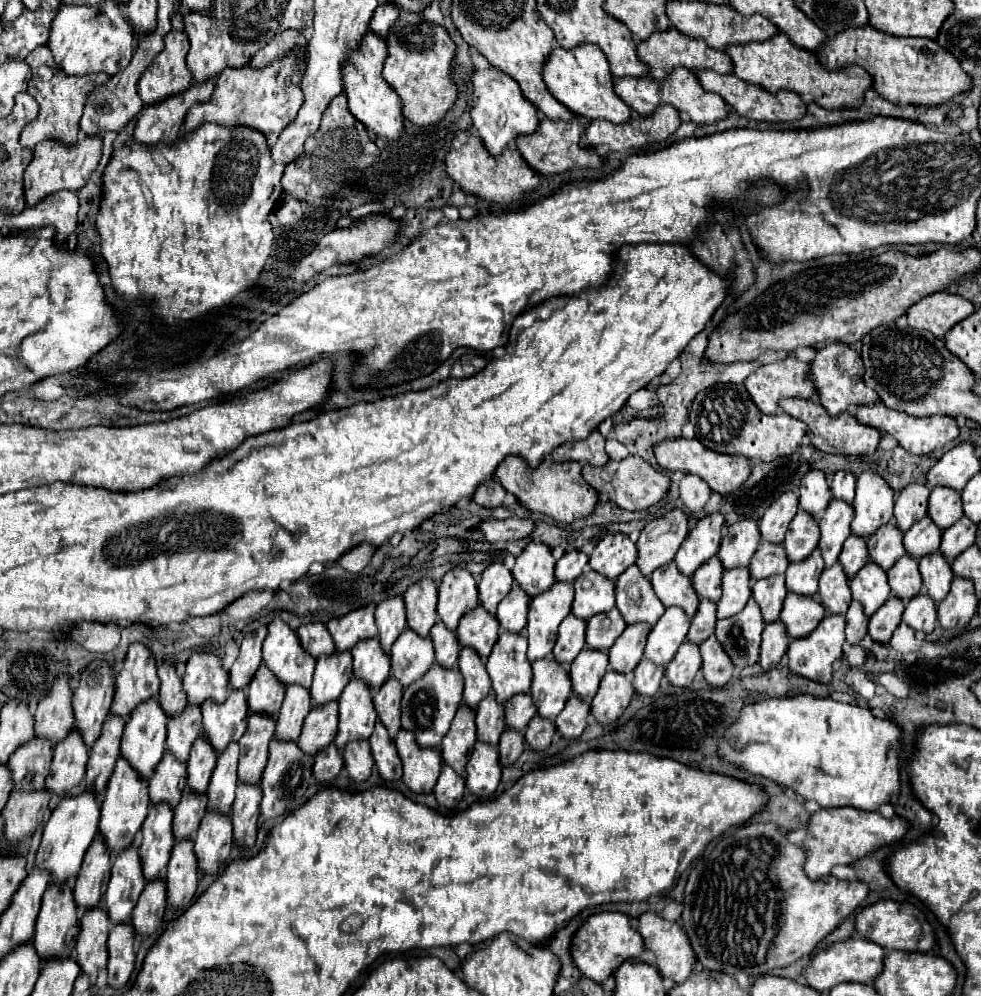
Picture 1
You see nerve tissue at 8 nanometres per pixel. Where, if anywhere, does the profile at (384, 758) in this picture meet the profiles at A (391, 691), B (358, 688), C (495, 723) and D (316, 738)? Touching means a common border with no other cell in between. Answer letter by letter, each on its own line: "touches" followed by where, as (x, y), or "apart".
A: touches (385, 728)
B: touches (373, 729)
C: apart
D: apart

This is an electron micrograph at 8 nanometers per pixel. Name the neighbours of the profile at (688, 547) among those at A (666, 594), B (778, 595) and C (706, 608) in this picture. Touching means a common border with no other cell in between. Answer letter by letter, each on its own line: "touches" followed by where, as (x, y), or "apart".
A: touches (681, 571)
B: apart
C: apart

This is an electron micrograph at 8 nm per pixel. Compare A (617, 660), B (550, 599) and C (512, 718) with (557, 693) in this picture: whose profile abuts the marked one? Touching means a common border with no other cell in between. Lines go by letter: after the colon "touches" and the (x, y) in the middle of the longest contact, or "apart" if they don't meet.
A: apart
B: touches (540, 658)
C: touches (533, 701)

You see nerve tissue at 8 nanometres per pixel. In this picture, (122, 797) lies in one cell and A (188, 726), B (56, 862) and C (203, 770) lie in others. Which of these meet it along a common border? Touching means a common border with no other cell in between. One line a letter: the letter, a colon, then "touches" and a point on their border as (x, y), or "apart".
A: apart
B: touches (99, 817)
C: apart

